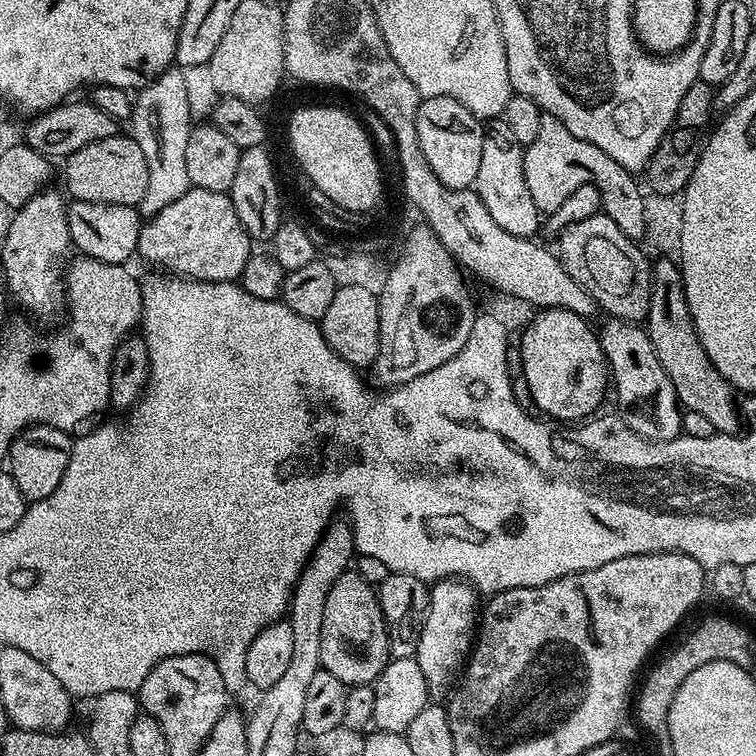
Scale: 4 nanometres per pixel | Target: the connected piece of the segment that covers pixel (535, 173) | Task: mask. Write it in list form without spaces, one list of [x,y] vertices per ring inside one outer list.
[[[547,114],[542,118],[540,133],[524,150],[524,173],[526,187],[530,190],[530,198],[534,198],[534,206],[542,214],[556,212],[578,186],[592,184],[600,195],[600,206],[603,215],[609,216],[626,234],[626,238],[637,242],[645,239],[645,211],[643,209],[644,192],[633,173],[628,172],[610,154],[598,150],[590,142],[582,142],[582,138],[574,138],[558,118]]]

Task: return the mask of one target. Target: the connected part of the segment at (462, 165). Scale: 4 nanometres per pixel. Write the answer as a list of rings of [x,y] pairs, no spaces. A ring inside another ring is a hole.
[[[429,96],[418,106],[418,142],[430,170],[438,174],[438,182],[451,188],[472,188],[478,178],[478,166],[482,163],[482,142],[485,125],[462,102],[454,102],[449,96]]]

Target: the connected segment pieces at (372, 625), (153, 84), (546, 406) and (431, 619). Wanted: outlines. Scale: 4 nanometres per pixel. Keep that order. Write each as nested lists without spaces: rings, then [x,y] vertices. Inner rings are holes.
[[[345,574],[334,582],[329,597],[326,598],[326,610],[322,614],[322,658],[320,667],[334,674],[344,684],[372,684],[382,674],[388,664],[388,624],[384,621],[382,606],[377,589],[367,584],[361,576]]]
[[[173,66],[145,84],[134,96],[130,135],[138,142],[142,154],[146,154],[146,166],[150,170],[146,198],[142,198],[138,206],[144,218],[158,214],[158,210],[174,202],[174,198],[182,198],[190,187],[186,174],[186,142],[190,142],[194,119],[192,104],[188,101],[188,84],[183,75],[185,73],[179,67]]]
[[[553,306],[535,314],[537,316],[529,322],[528,329],[520,336],[520,349],[522,370],[526,374],[526,382],[530,385],[530,394],[534,394],[538,410],[545,417],[559,418],[564,422],[578,422],[599,413],[600,403],[604,400],[604,391],[607,388],[609,391],[610,388],[610,373],[608,359],[604,356],[597,329],[583,316],[574,314],[563,306]]]
[[[449,578],[435,581],[431,585],[428,593],[428,613],[414,658],[418,666],[422,666],[422,674],[426,674],[426,690],[433,701],[443,701],[453,691],[472,651],[478,635],[476,599],[476,589],[466,580]]]

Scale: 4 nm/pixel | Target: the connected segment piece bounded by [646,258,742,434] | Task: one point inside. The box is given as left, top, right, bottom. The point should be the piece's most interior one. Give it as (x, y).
(670, 326)

